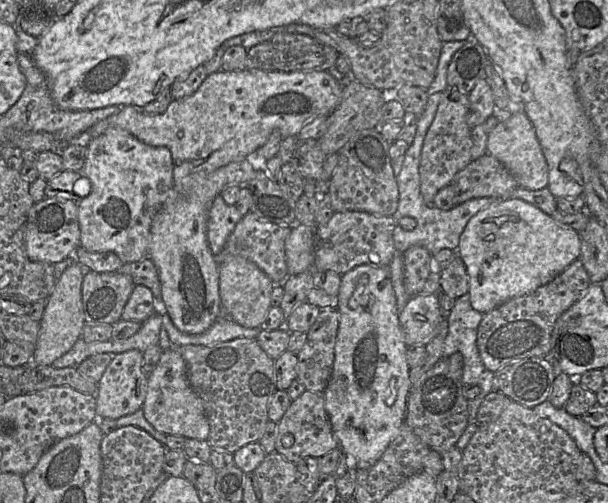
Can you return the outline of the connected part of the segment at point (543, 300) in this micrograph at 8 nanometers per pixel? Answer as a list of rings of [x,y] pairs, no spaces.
[[[576,259],[552,281],[534,292],[514,297],[483,314],[478,327],[477,347],[485,367],[495,373],[520,359],[549,357],[555,322],[575,302],[584,297],[590,284],[581,259]]]

